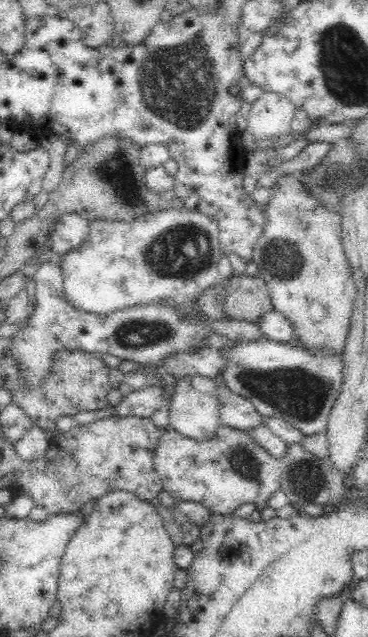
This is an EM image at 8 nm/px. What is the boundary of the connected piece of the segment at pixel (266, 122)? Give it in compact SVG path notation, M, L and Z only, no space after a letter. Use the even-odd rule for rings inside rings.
M264 91L252 102L249 130L258 140L283 139L292 135L296 106L278 92Z

